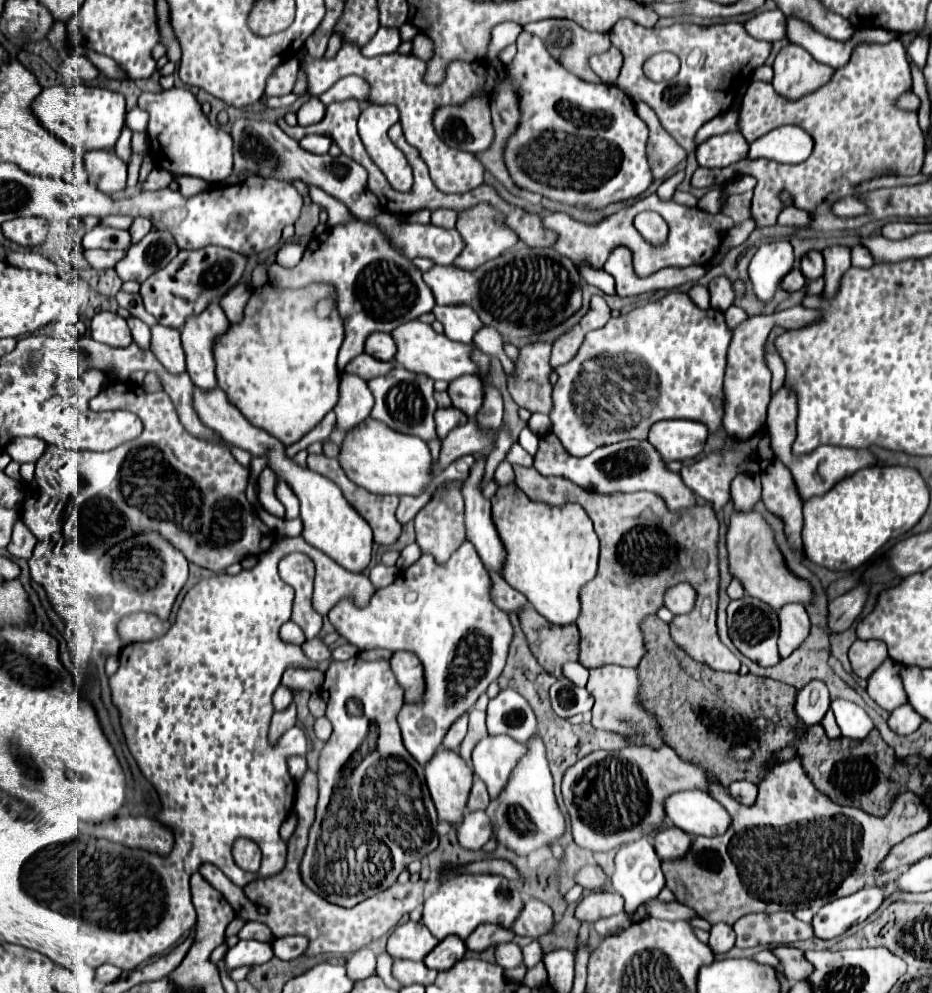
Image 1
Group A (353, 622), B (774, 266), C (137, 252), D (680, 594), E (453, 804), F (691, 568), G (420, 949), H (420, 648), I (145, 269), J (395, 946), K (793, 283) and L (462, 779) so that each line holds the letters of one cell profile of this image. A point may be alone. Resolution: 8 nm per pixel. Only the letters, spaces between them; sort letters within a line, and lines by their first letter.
A H
B
C I
D
E L
F
G J
K

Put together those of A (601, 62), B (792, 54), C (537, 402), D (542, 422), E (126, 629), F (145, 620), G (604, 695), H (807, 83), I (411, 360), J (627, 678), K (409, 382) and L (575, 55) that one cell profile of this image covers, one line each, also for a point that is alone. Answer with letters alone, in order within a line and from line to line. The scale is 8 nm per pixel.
A
B H
C
D
E F
G J
I
K
L

